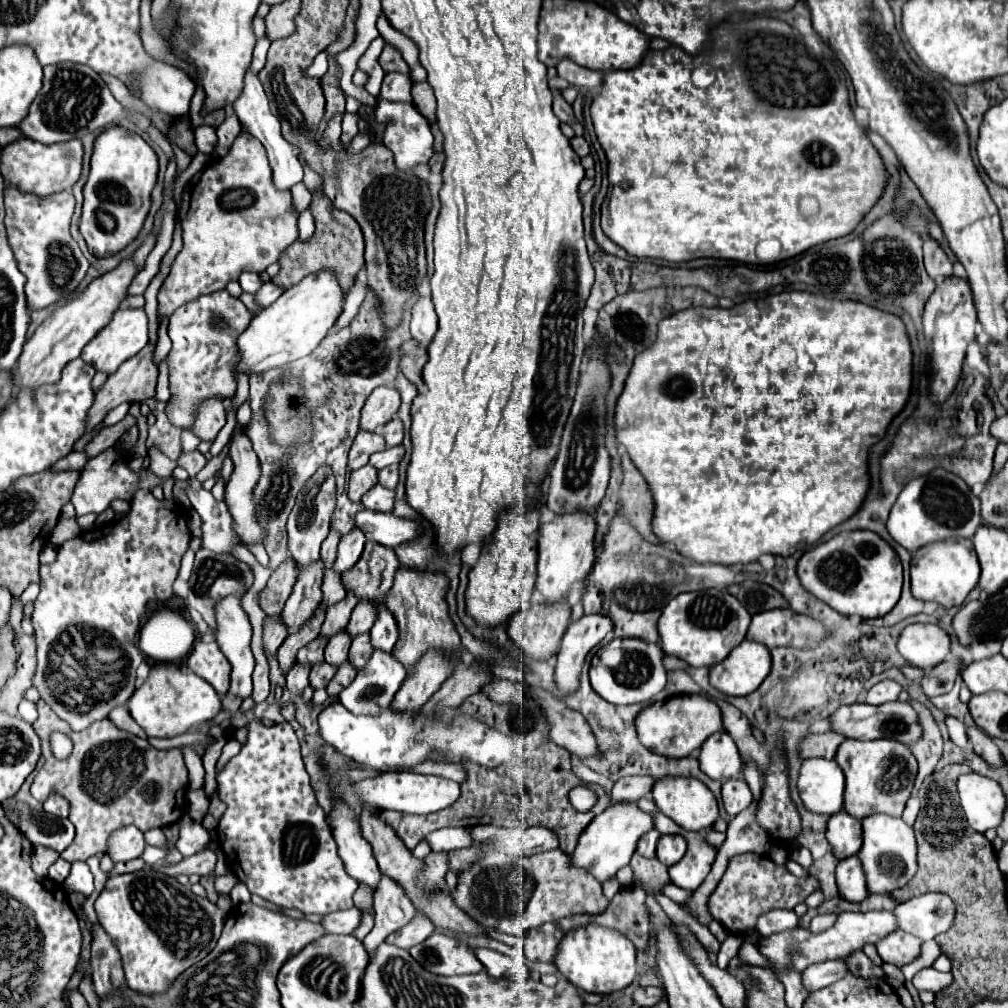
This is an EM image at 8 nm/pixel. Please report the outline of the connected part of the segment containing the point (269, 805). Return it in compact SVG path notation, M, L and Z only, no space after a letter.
M251 720L247 724L247 742L217 774L217 784L219 796L227 804L217 828L219 844L227 856L227 868L245 882L251 894L257 894L275 906L295 908L305 914L331 914L353 906L353 894L359 884L345 872L327 816L317 804L309 784L299 740L287 722L269 728L261 720Z

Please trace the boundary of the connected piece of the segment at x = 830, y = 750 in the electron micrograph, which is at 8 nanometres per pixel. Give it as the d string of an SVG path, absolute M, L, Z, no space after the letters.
M833 732L809 734L809 736L805 736L805 740L801 740L801 758L833 760L835 752L843 740L845 740L843 736L833 734Z

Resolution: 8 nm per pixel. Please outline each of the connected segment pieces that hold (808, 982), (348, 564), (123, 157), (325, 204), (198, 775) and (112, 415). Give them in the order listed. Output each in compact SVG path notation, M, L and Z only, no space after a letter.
M829 960L829 962L817 962L809 968L805 968L803 972L803 984L815 992L819 988L825 988L837 980L841 980L841 976L845 976L849 972L849 966L845 960Z
M353 528L349 534L345 534L339 542L339 554L337 554L337 560L335 560L333 568L339 574L353 568L355 562L361 558L363 544L365 544L365 534L361 532L361 528Z
M111 126L95 138L91 168L83 186L85 200L79 222L79 232L93 256L111 256L123 250L139 234L149 212L151 190L157 182L157 168L157 154L137 132Z
M323 192L315 194L313 196L313 202L311 202L311 212L313 212L313 218L315 218L315 234L307 240L307 242L293 242L283 254L281 254L281 260L279 260L279 274L273 278L275 284L283 286L285 290L291 288L293 284L301 282L307 274L315 274L315 272L321 272L321 270L333 270L341 282L341 288L345 288L345 292L351 288L355 276L359 274L359 270L363 268L363 234L361 234L361 228L359 224L355 222L353 216L349 216L347 212L343 210L337 210L325 196Z
M183 747L185 764L188 769L188 790L195 790L204 786L205 770L202 759L189 747Z
M119 404L117 408L113 408L107 416L105 416L105 426L111 426L111 424L117 424L119 420L123 420L125 418L125 414L129 412L129 404Z

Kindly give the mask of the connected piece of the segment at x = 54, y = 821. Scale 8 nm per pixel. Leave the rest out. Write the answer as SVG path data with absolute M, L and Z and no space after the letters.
M9 798L3 804L11 804L21 812L19 830L29 838L31 844L49 846L57 852L63 852L75 838L75 828L67 818L57 818L47 812L35 812L27 804Z

